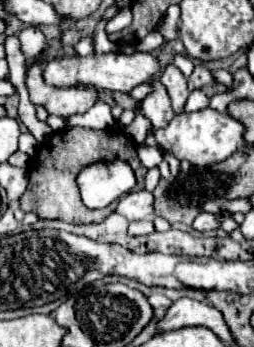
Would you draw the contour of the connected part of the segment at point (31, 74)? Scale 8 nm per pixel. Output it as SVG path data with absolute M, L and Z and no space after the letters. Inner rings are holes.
M55 57L37 59L27 69L27 89L35 105L43 105L51 115L69 117L75 113L85 113L99 101L95 87L53 87L45 81L45 65Z

